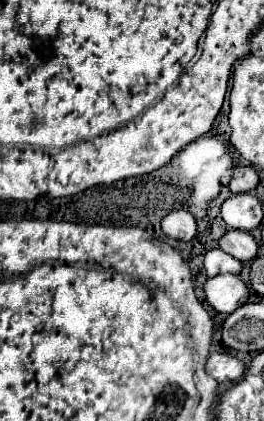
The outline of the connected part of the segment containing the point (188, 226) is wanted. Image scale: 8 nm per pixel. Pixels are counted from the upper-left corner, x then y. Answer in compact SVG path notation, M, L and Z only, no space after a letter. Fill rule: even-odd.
M170 211L164 219L162 219L162 231L172 237L172 239L180 239L180 241L190 241L196 235L196 221L194 217L184 211Z

